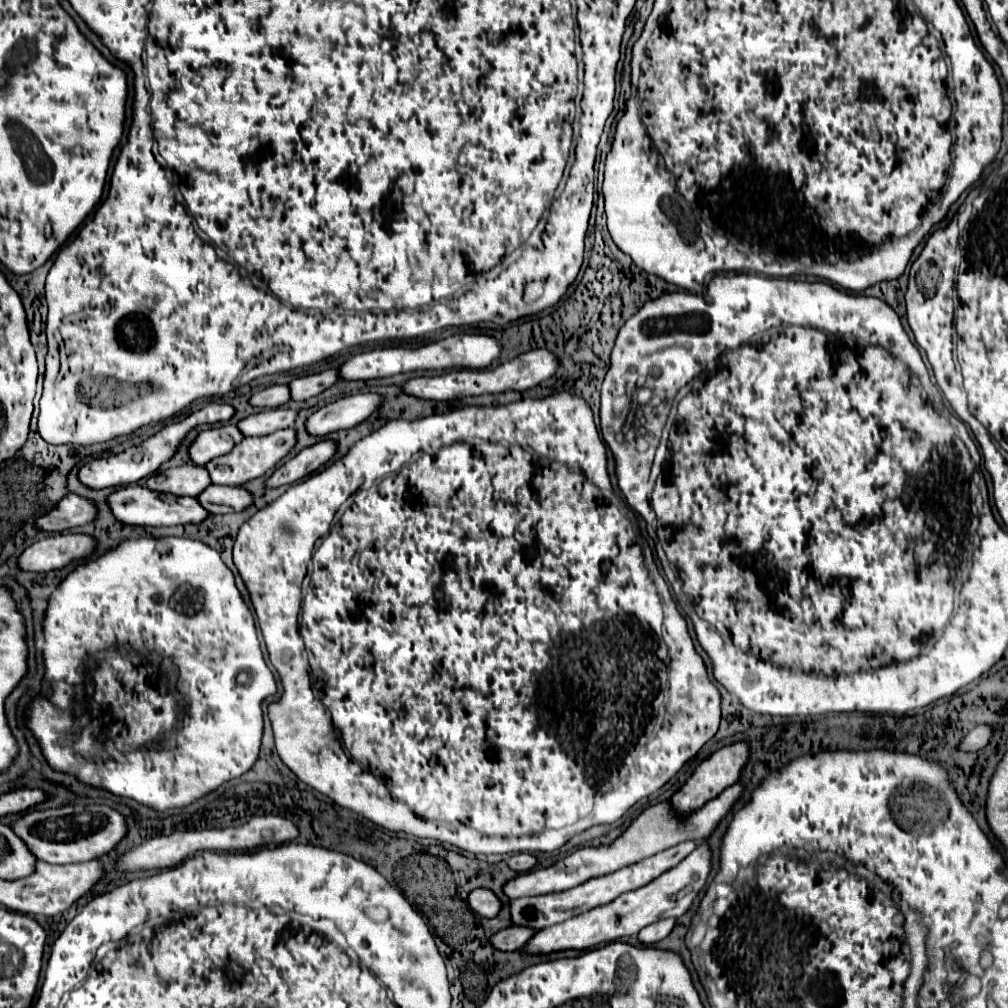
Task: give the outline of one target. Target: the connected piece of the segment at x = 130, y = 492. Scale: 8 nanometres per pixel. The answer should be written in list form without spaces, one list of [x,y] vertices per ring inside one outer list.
[[[126,485],[108,495],[108,507],[112,515],[124,525],[152,525],[152,527],[170,527],[170,525],[186,525],[200,523],[208,517],[208,511],[200,507],[194,497],[176,497],[170,493],[156,493],[142,485]]]

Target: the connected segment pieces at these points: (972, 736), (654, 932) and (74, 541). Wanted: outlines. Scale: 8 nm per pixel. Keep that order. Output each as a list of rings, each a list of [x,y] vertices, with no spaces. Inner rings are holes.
[[[978,725],[978,727],[972,729],[968,735],[962,737],[958,749],[960,749],[960,751],[978,751],[978,749],[982,749],[984,745],[988,745],[992,733],[994,733],[994,727],[990,727],[990,725]]]
[[[662,919],[662,921],[658,921],[658,923],[652,923],[652,925],[644,927],[644,929],[638,933],[638,941],[640,941],[642,945],[654,945],[654,943],[658,943],[660,939],[664,939],[664,937],[672,931],[674,923],[676,923],[676,919]]]
[[[52,535],[32,543],[18,557],[18,567],[22,571],[44,573],[52,569],[62,569],[72,559],[88,557],[94,549],[94,539],[88,535]]]

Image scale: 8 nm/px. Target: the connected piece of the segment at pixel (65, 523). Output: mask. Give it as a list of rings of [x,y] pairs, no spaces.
[[[66,495],[64,499],[60,499],[60,503],[52,511],[36,519],[34,529],[42,533],[50,533],[50,531],[62,533],[66,529],[86,525],[94,517],[96,517],[96,509],[88,499],[78,495]]]

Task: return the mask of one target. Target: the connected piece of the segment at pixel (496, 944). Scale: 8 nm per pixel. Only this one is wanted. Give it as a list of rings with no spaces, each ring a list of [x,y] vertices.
[[[508,927],[492,935],[488,941],[494,949],[498,951],[518,951],[526,945],[526,941],[534,935],[536,931],[526,929],[526,927]]]

